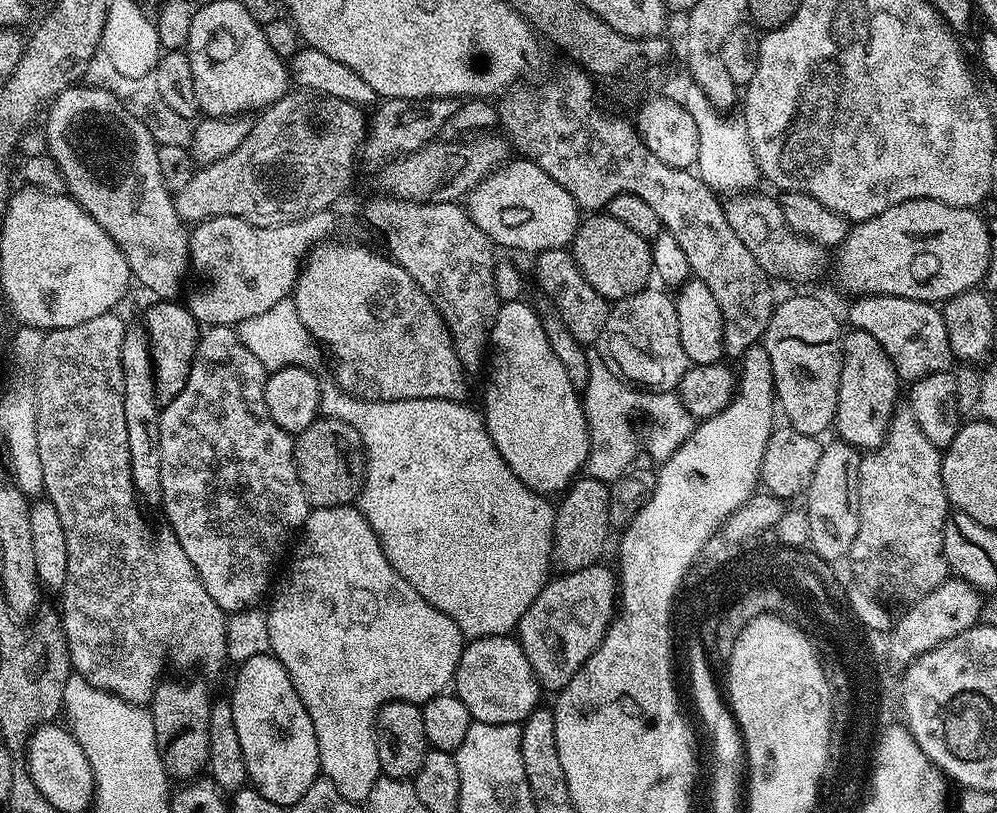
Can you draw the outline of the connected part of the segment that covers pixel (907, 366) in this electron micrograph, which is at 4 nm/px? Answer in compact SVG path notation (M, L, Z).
M858 296L851 303L848 320L852 324L849 325L857 332L872 335L882 345L901 381L915 382L953 367L944 313L935 303L897 296Z

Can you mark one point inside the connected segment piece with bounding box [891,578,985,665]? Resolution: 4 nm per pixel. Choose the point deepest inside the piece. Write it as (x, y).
(955, 606)

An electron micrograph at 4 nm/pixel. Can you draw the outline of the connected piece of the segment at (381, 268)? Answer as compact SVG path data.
M329 238L313 247L307 253L306 259L303 261L300 273L296 275L296 285L290 293L292 305L296 307L296 314L302 326L306 328L309 335L317 344L321 345L325 353L332 355L332 368L336 371L336 380L339 391L355 394L360 398L376 398L382 400L459 400L465 399L464 395L468 392L468 380L466 369L461 364L458 354L452 345L452 336L448 333L448 328L444 325L436 307L430 302L430 298L420 289L414 282L414 278L410 278L410 274L406 274L406 270L402 270L402 266L398 266L395 260L387 255L379 256L376 252L371 252L368 248L359 248L356 244L339 244L336 238Z

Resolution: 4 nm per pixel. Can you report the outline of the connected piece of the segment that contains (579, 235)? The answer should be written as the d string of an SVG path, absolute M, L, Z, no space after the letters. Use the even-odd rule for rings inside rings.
M607 214L585 215L576 230L576 236L572 239L570 251L576 259L576 265L580 267L581 274L586 278L586 282L590 282L590 286L594 286L597 294L609 302L625 300L627 296L643 292L645 288L649 287L650 277L653 275L652 245L645 237L634 234L634 230L630 230L630 226L622 226L622 222L618 222L618 218Z

